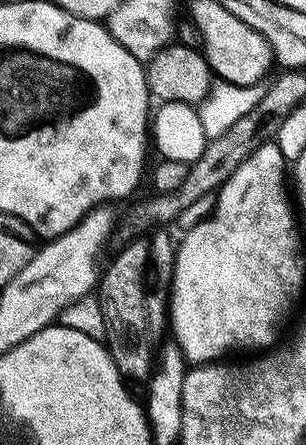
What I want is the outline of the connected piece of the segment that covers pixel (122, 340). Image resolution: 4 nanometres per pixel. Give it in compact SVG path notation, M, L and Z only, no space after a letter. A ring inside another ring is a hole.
M134 242L126 246L114 258L110 267L105 267L96 290L96 297L102 304L107 324L108 349L116 368L127 380L149 379L156 370L156 354L150 333L148 312L145 306L146 278L150 268L150 243ZM107 269L107 270L106 270Z

